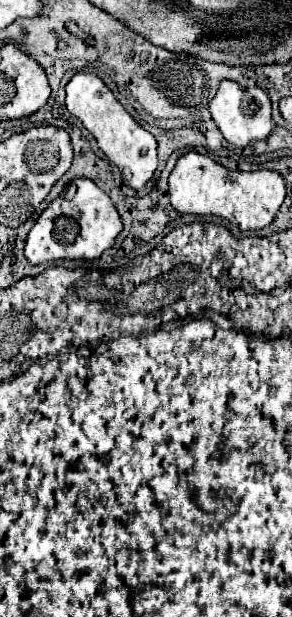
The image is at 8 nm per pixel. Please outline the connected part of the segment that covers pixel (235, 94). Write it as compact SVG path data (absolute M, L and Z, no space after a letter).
M224 80L218 88L218 94L210 102L210 112L212 112L216 126L220 128L220 132L224 134L224 138L230 144L240 146L240 148L270 136L270 132L276 126L270 116L270 110L272 110L270 98L262 88L246 88L244 90L240 84L236 84L232 80Z

